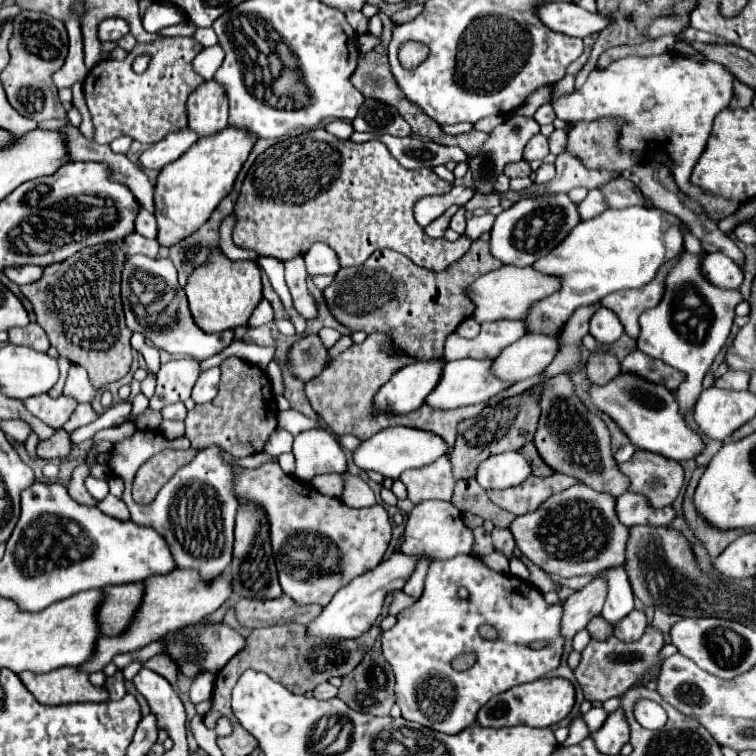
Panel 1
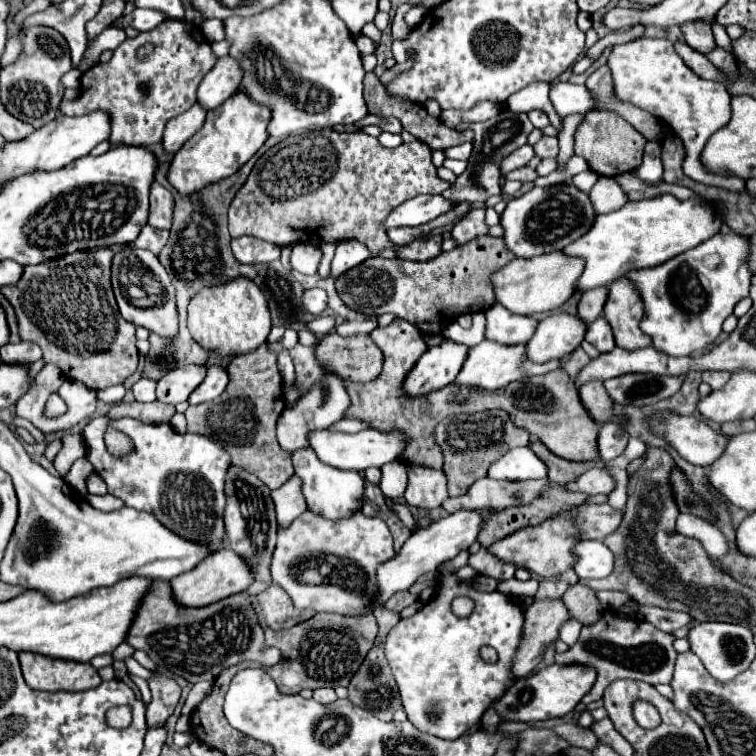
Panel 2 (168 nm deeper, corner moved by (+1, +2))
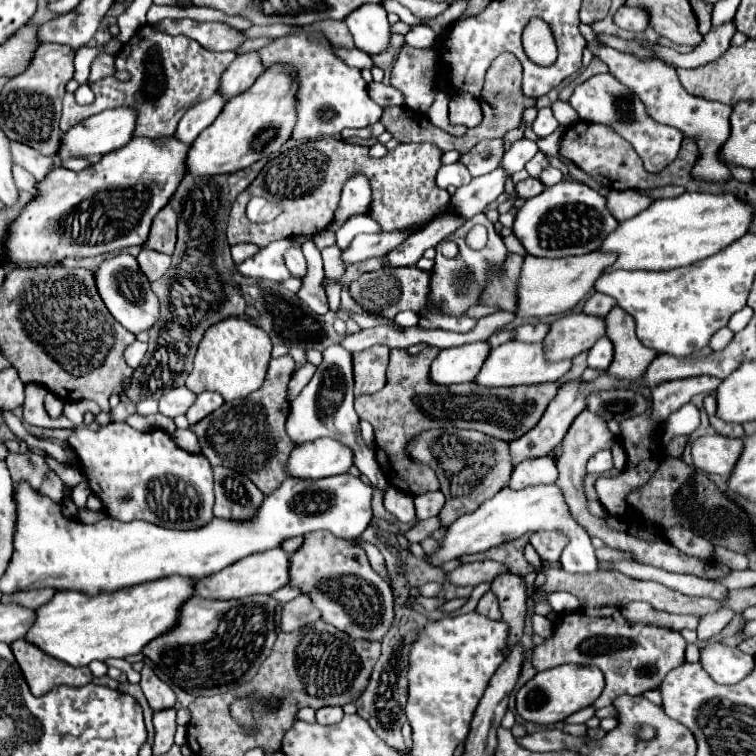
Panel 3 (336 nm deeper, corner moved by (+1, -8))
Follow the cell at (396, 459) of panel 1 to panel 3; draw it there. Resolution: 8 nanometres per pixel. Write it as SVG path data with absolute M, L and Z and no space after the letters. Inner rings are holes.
M317 438L313 442L303 442L293 448L289 462L285 464L285 474L289 478L327 478L335 474L345 474L353 464L353 454L341 442L331 438Z

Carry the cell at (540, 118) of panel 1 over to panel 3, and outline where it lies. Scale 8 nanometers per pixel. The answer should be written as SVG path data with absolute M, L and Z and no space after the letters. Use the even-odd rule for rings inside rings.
M541 108L539 114L537 114L537 120L533 122L533 132L535 132L539 138L545 138L545 136L553 134L557 128L559 128L559 122L555 120L551 108Z

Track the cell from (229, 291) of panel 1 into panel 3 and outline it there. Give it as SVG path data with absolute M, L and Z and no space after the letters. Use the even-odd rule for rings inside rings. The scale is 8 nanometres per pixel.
M227 318L217 326L211 326L201 340L201 346L195 354L195 366L185 380L185 386L193 394L201 394L205 390L213 390L223 396L225 402L245 398L255 392L267 374L267 366L271 360L271 342L269 336L247 320Z

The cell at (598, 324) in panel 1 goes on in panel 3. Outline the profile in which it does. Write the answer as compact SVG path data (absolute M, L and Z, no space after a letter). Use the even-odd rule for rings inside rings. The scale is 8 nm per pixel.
M601 338L589 350L589 366L595 370L607 370L611 360L613 360L613 344L609 338Z

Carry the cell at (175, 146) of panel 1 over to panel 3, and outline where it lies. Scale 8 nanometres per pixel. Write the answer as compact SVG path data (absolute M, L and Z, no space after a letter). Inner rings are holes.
M213 94L211 98L197 102L181 118L181 122L175 130L175 136L185 144L193 144L195 138L199 136L199 132L203 132L207 126L213 124L213 120L223 110L223 106L225 106L225 98L221 94Z

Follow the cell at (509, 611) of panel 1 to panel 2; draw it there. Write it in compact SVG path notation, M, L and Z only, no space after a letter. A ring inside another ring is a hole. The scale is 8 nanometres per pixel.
M441 570L439 590L437 594L411 618L401 620L391 628L385 640L385 656L389 660L389 666L393 670L401 704L405 708L405 714L411 724L415 724L419 730L429 732L433 736L455 740L463 736L465 732L477 728L487 708L497 700L509 684L515 682L513 678L513 658L521 646L523 638L523 626L525 626L525 608L521 602L509 594L503 592L481 592L457 578L453 570ZM455 596L469 596L475 600L475 610L469 618L459 618L451 612L451 600ZM481 646L493 646L497 650L497 662L487 664L479 656Z

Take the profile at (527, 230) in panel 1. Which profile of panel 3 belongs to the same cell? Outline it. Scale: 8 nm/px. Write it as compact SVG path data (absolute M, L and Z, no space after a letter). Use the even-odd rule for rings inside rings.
M563 180L541 194L529 198L517 212L513 234L523 242L525 250L533 256L565 258L597 250L603 240L619 226L619 222L607 210L605 196L581 182Z

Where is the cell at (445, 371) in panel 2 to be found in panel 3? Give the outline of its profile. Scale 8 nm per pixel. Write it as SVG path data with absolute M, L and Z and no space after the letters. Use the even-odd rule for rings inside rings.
M473 342L441 350L431 364L431 378L433 382L447 386L459 382L471 382L479 374L489 352L491 352L489 342Z

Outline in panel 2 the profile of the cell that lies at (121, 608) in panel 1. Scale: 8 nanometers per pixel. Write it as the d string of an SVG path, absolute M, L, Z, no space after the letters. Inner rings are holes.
M155 580L145 592L125 642L133 648L145 650L159 668L167 668L191 684L201 680L213 682L223 668L245 660L257 660L265 666L273 666L281 660L281 652L277 648L265 646L263 628L259 626L257 614L245 592L219 600L213 606L181 608L169 592L169 582L163 580Z

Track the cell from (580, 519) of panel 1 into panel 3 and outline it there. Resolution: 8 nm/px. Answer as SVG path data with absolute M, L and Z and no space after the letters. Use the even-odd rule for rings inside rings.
M493 560L461 564L447 574L447 582L453 586L477 586L481 582L491 582L501 572L507 572L507 568Z

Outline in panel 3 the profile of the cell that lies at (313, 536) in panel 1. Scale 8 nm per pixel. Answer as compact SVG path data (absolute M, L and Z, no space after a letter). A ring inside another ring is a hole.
M317 532L307 534L305 544L291 558L289 586L309 594L327 624L333 624L337 630L357 640L383 640L395 618L393 592L389 584L371 568L367 554L361 548L353 546L353 542L333 538L333 534Z

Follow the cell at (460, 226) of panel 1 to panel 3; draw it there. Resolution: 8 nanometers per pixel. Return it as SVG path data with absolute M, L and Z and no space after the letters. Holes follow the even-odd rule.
M479 214L473 220L459 226L453 234L449 234L443 242L439 242L435 246L435 250L437 250L437 256L435 256L435 266L431 270L431 288L429 288L427 312L419 316L417 326L423 328L423 330L441 328L441 330L453 330L453 332L469 332L477 324L477 318L469 318L467 310L469 310L469 306L479 304L481 292L485 290L485 284L487 284L487 278L489 278L489 270L493 270L493 274L497 274L497 268L503 268L503 262L505 262L509 252L507 252L507 248L503 244L503 238L495 232L493 224L487 220L485 214ZM475 224L483 224L489 230L489 242L487 242L487 246L483 250L471 250L465 244L465 234ZM447 240L451 240L451 242L455 242L459 246L459 254L455 258L445 258L441 254L441 248L443 248L443 244ZM435 306L441 306L441 308L435 312Z

